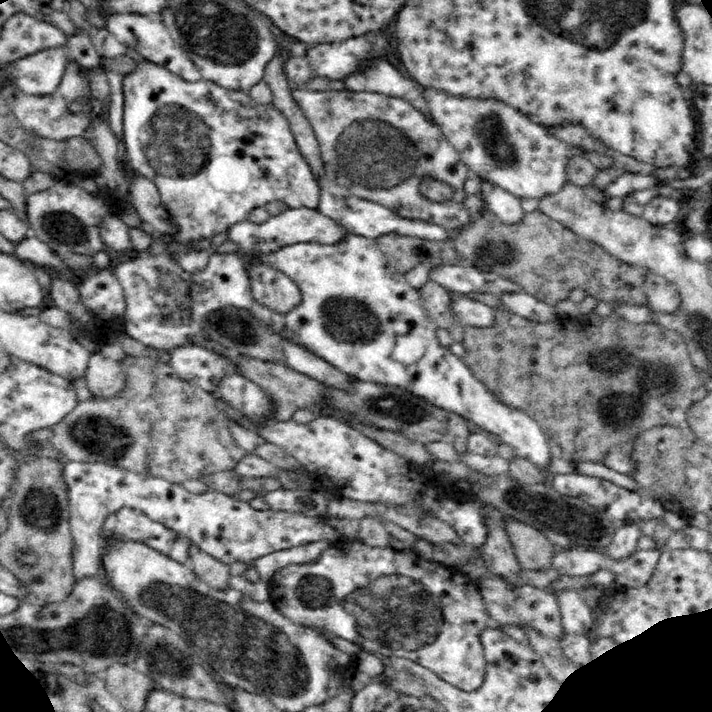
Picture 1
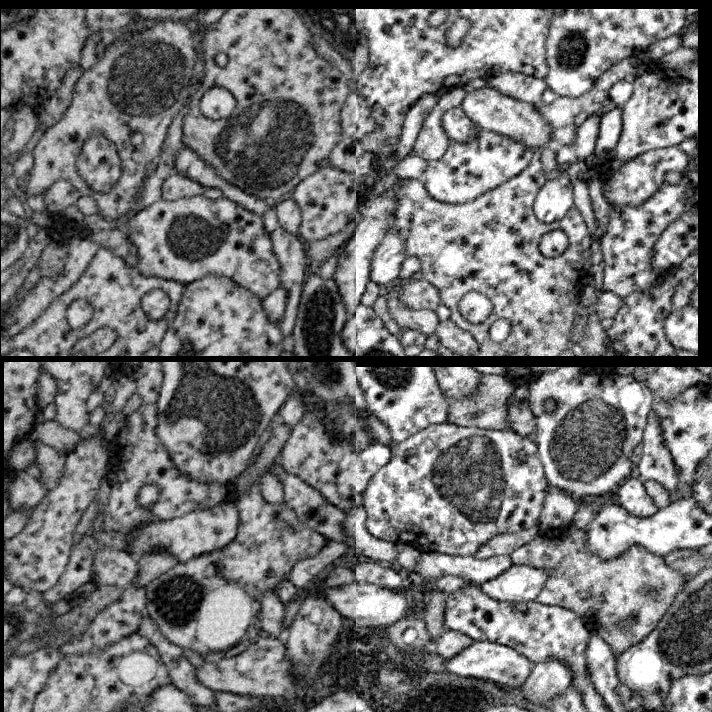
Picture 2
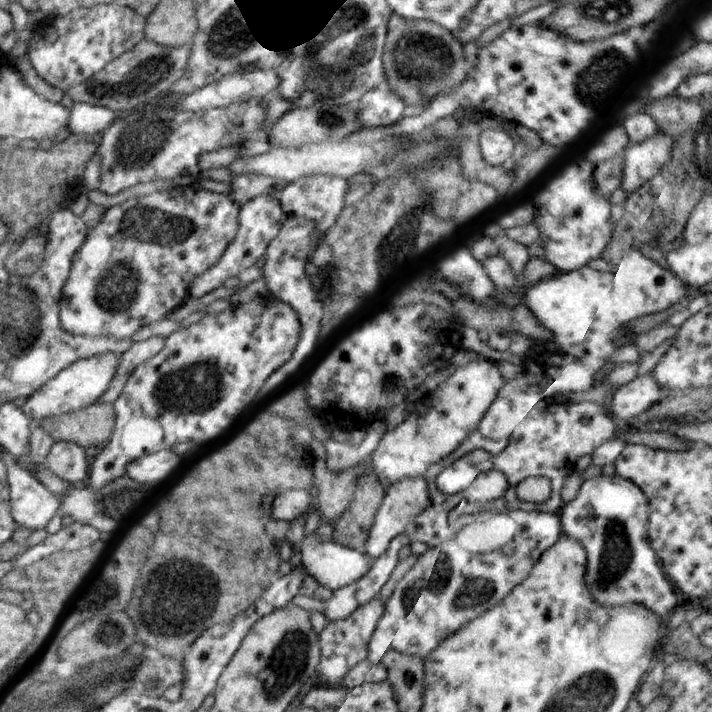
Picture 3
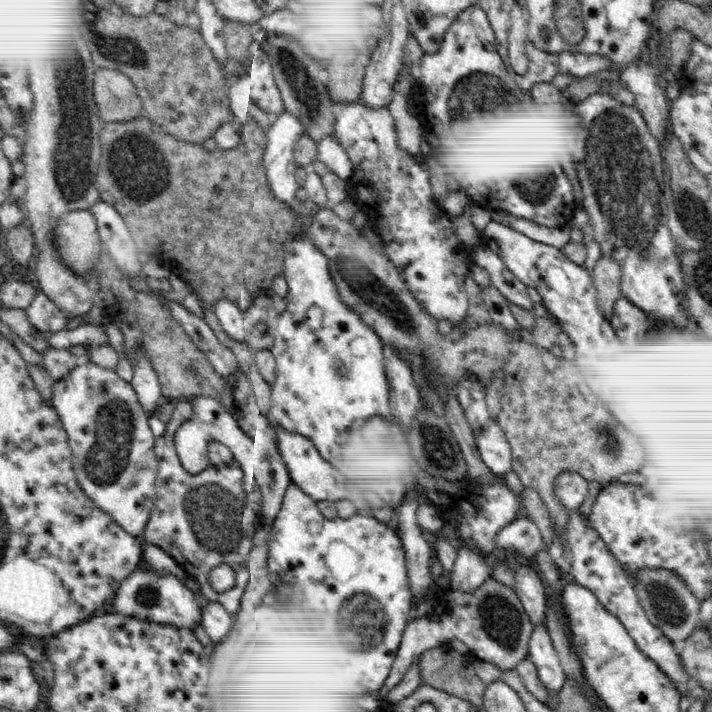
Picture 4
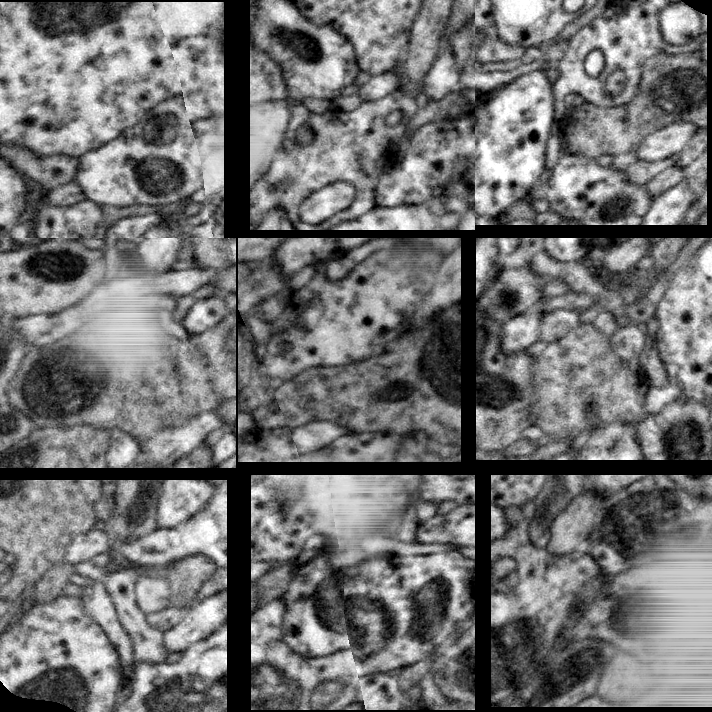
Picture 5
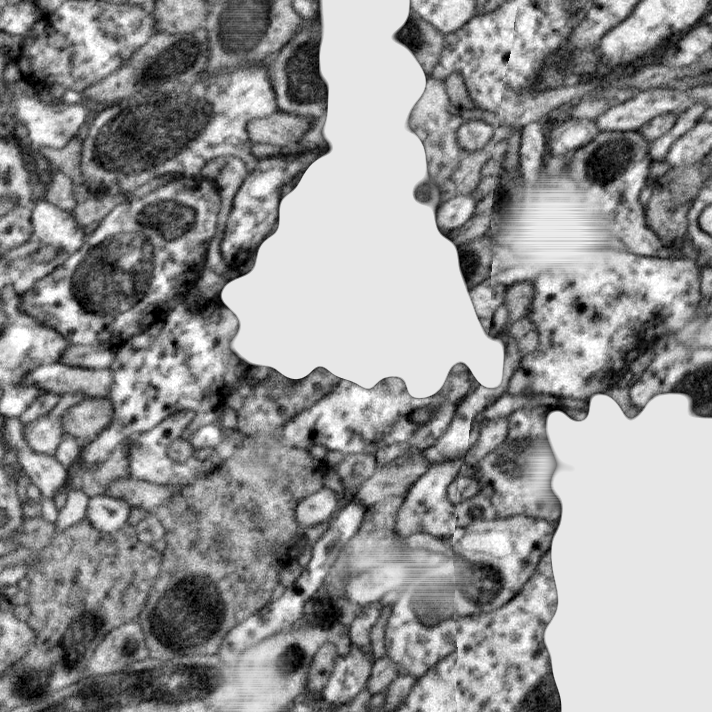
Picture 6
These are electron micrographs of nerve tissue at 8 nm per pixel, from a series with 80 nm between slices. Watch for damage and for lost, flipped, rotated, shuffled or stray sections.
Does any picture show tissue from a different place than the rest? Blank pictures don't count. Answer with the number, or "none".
2

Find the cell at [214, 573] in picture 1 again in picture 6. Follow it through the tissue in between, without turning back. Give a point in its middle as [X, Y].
[282, 130]

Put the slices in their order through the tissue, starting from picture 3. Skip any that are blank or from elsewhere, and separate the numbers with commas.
3, 5, 6, 4, 1

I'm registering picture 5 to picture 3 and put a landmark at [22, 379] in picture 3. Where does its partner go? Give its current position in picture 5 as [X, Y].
[203, 657]

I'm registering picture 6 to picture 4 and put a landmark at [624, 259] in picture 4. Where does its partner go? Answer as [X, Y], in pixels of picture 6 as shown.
[235, 119]

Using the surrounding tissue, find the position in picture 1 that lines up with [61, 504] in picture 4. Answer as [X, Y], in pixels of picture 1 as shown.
[500, 67]

